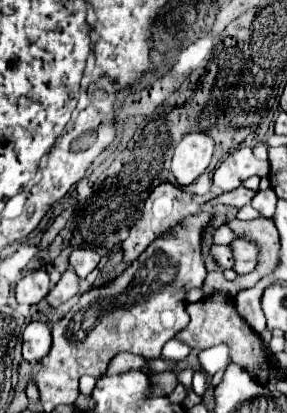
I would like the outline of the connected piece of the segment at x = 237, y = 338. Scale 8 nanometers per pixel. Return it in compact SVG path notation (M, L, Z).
M214 293L214 295L208 295L196 303L190 303L186 305L186 311L190 315L190 327L182 329L176 337L182 339L184 343L188 343L192 349L204 349L204 347L212 347L212 345L218 345L218 343L228 343L230 347L230 357L234 363L238 365L244 365L250 369L252 377L254 379L262 379L264 377L264 383L268 381L270 377L270 361L266 359L264 351L262 351L262 343L260 343L260 337L258 333L254 333L254 329L240 317L240 313L236 311L236 305L234 305L234 299L226 293Z

